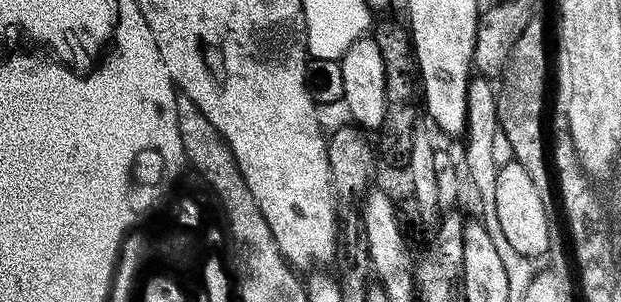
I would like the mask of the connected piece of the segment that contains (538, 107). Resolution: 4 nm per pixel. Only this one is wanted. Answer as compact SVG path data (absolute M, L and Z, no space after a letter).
M534 16L523 32L514 40L513 47L510 49L509 57L505 62L505 67L499 75L501 88L496 91L497 100L497 120L499 123L500 133L503 138L509 141L509 150L512 161L523 164L523 168L527 168L527 176L531 176L531 180L535 184L535 188L539 192L539 196L548 199L549 195L549 174L551 178L551 170L547 165L547 138L541 135L541 117L545 114L545 77L549 74L549 54L545 51L545 26L540 22L540 17Z

